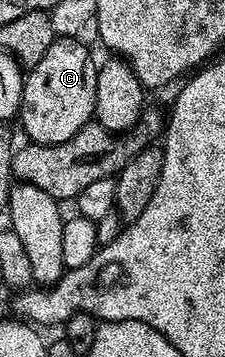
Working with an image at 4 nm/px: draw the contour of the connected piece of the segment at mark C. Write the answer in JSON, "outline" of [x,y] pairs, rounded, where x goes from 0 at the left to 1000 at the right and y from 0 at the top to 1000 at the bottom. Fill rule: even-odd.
{"outline":[[[267,104],[116,207],[102,230],[102,289],[76,328],[80,336],[102,336],[124,398],[160,406],[289,401],[289,389],[324,389],[324,378],[342,378],[360,356],[409,347],[431,277],[431,182],[427,174],[404,174],[404,146],[409,140],[356,115],[329,115],[316,104]]]}

